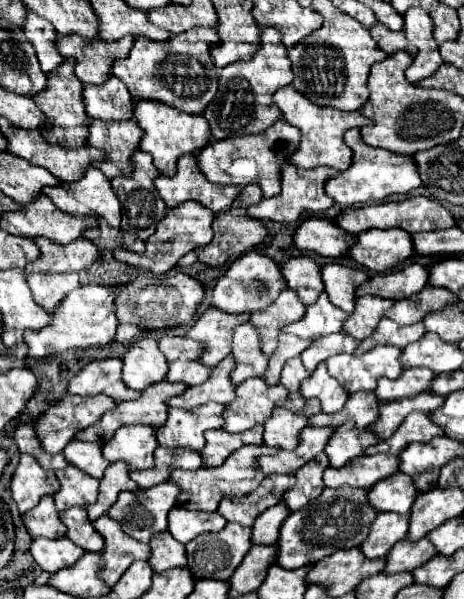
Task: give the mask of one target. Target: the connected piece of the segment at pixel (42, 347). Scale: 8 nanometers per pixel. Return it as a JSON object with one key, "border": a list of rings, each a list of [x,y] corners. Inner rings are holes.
{"border":[[[78,286],[74,288],[54,312],[50,312],[50,324],[40,330],[24,330],[24,342],[30,348],[30,356],[42,358],[56,352],[66,352],[86,346],[106,346],[114,340],[118,318],[114,314],[114,292],[106,286]]]}

